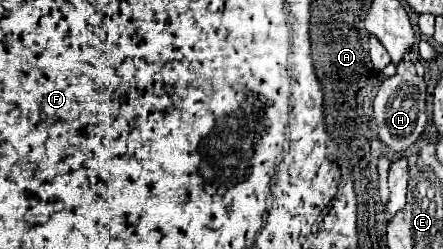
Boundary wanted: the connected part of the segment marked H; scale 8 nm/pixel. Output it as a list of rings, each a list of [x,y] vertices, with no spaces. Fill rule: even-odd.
[[[407,53],[397,65],[397,75],[383,79],[377,97],[373,101],[375,109],[375,123],[379,131],[379,139],[393,151],[401,153],[409,149],[423,133],[427,125],[427,111],[425,111],[425,81],[415,73],[415,67]]]

